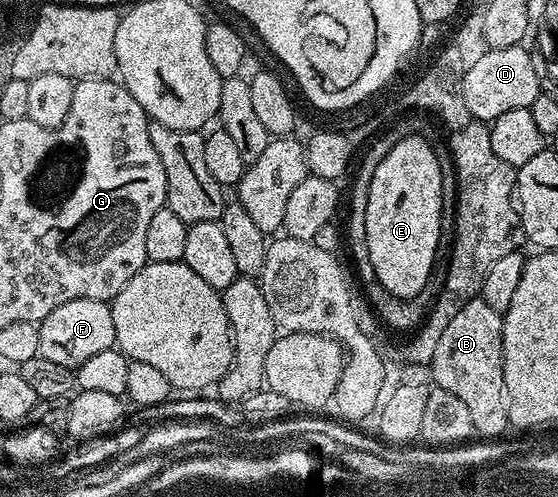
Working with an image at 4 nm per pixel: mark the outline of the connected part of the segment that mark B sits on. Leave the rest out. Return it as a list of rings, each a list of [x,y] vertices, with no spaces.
[[[483,299],[467,302],[467,306],[463,306],[463,310],[459,310],[455,319],[444,328],[433,358],[432,383],[443,390],[451,390],[451,394],[457,395],[465,403],[467,411],[471,413],[474,433],[481,438],[501,438],[511,428],[507,386],[503,378],[502,319],[502,313],[491,310],[491,306],[487,306]]]

